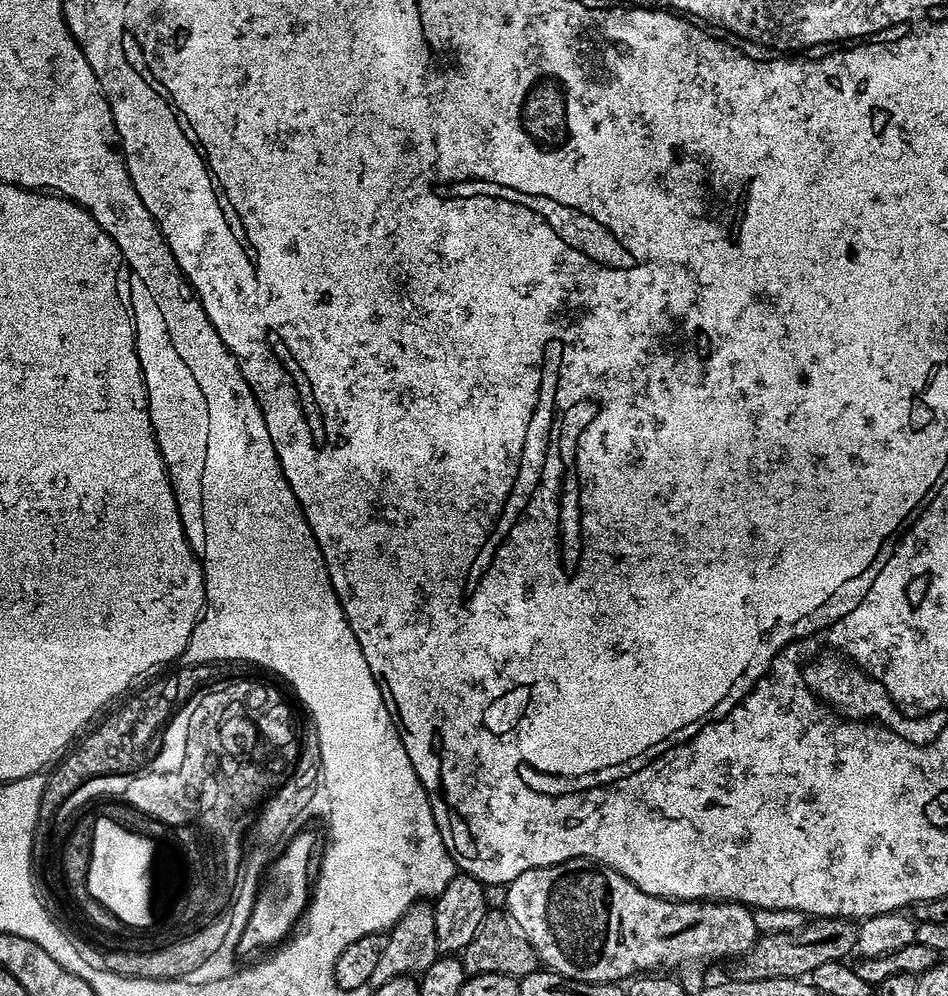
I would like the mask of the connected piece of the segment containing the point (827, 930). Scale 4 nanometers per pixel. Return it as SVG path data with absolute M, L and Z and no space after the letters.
M816 918L794 932L770 932L761 935L756 945L739 961L734 972L737 980L798 980L811 977L818 966L844 960L856 947L857 925L848 918Z

